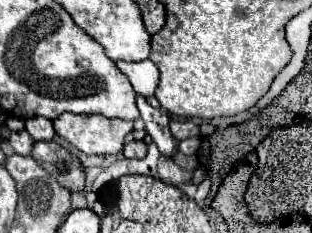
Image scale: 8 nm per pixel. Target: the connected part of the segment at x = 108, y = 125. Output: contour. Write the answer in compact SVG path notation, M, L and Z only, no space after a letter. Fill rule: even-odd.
M66 112L54 120L54 130L88 156L118 154L124 148L126 134L134 130L134 122Z

